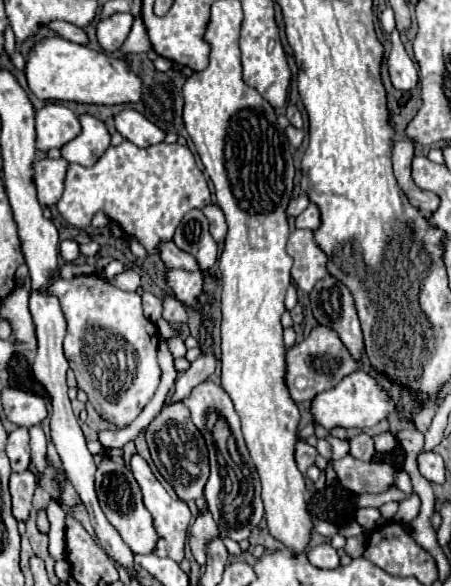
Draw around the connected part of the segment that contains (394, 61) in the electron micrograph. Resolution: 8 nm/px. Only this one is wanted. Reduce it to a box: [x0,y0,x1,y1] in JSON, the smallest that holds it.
[387,29,417,91]

